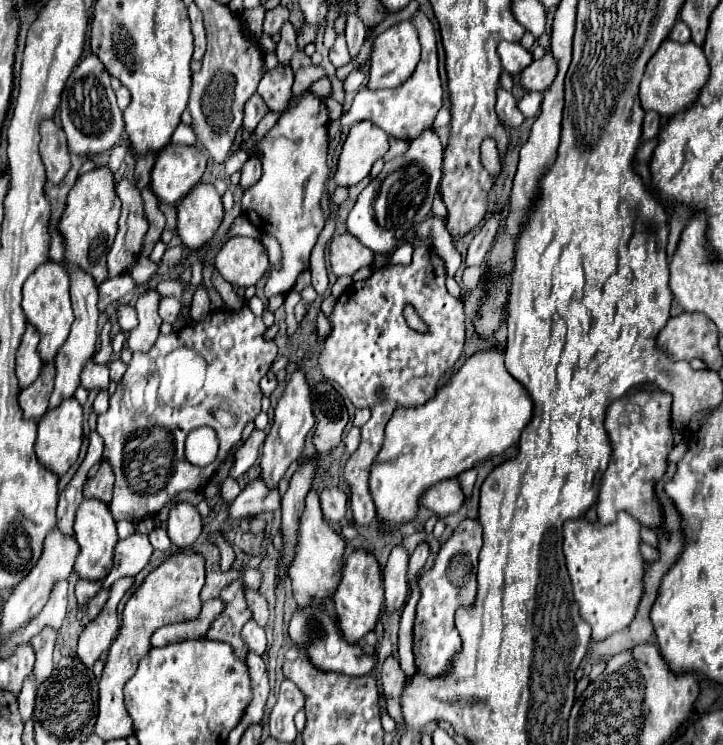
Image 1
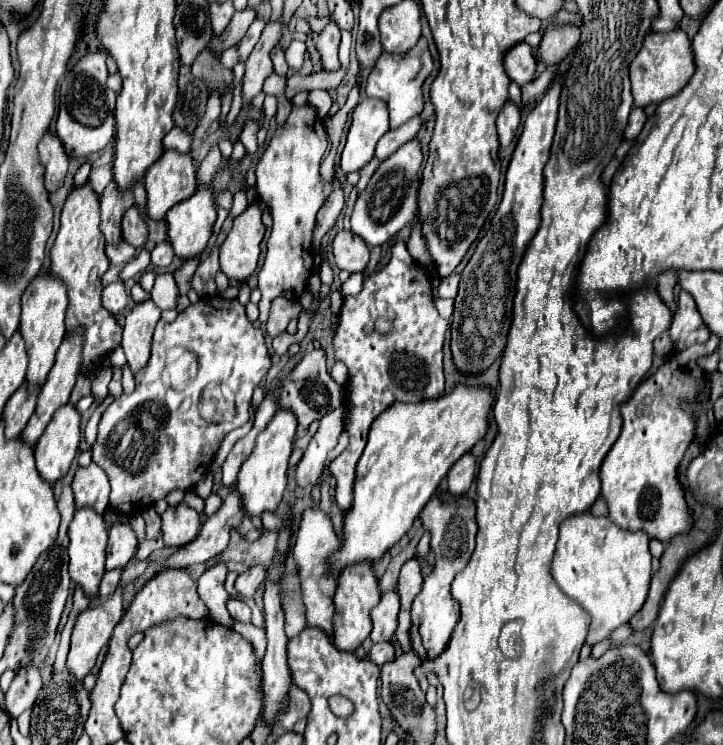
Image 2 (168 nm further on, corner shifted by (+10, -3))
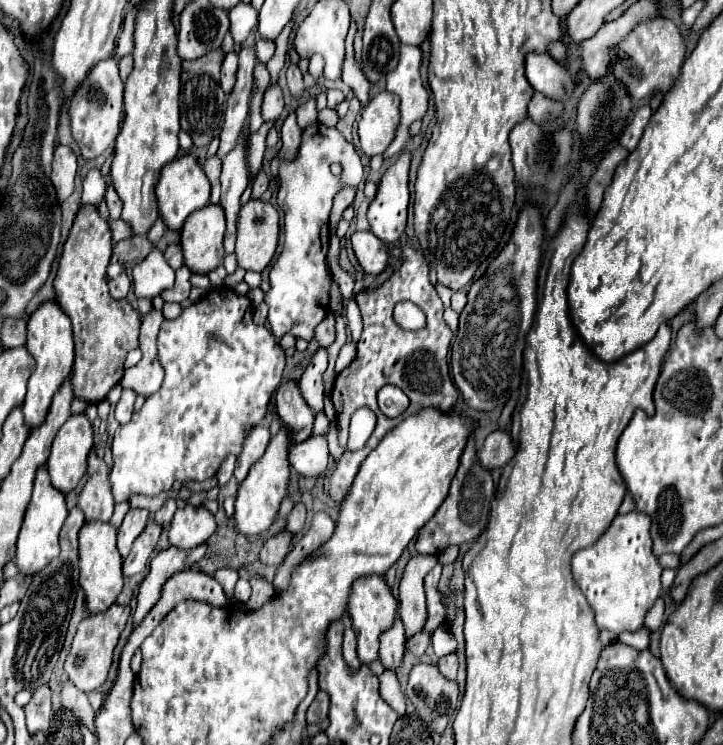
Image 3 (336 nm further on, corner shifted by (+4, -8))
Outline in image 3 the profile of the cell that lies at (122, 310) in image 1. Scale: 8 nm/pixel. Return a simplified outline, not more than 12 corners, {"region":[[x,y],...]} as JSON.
{"region":[[123,273],[109,279],[115,299],[127,297],[131,289],[129,275]]}

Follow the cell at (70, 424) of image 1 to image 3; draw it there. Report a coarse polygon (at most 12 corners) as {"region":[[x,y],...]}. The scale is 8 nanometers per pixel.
{"region":[[85,413],[59,429],[47,469],[69,493],[87,471],[93,427]]}

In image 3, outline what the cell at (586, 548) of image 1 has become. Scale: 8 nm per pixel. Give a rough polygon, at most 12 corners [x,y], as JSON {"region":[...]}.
{"region":[[617,515],[573,577],[599,629],[641,629],[661,593],[647,515]]}

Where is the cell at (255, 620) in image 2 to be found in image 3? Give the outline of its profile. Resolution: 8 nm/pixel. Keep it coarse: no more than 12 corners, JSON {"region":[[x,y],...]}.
{"region":[[253,575],[247,607],[253,611],[261,609],[273,595],[273,585]]}

